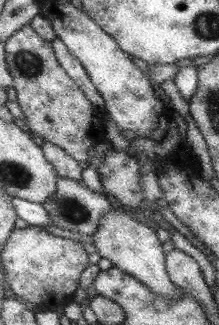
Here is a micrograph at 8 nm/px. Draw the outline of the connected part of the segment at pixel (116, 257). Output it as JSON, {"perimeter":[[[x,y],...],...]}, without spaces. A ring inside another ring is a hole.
{"perimeter":[[[118,207],[108,211],[100,219],[100,227],[92,237],[91,242],[97,249],[96,258],[110,259],[114,267],[131,274],[134,279],[138,279],[152,290],[152,293],[160,293],[164,297],[180,297],[180,289],[167,272],[163,243],[156,236],[154,228],[133,219],[127,215],[124,208]]]}

